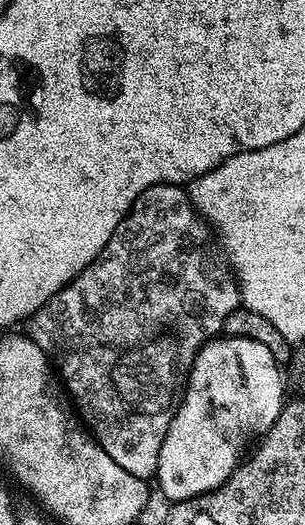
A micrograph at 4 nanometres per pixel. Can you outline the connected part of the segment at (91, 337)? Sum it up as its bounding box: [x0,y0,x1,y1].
[25,184,241,481]

